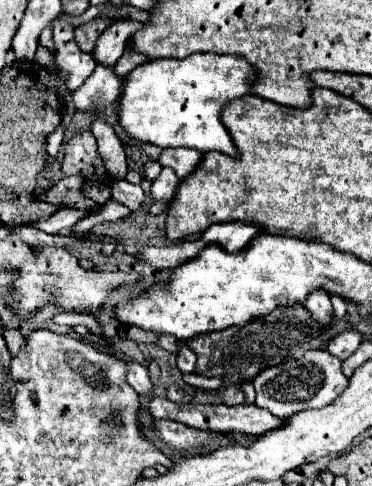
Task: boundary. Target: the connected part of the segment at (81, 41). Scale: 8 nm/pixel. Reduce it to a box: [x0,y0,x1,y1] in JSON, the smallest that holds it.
[74,18,114,54]

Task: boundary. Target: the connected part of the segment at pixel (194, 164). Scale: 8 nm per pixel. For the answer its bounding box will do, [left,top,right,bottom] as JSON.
[158,148,202,178]

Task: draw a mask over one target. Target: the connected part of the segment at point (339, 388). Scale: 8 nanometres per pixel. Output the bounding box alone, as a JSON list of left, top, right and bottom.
[252,350,348,418]

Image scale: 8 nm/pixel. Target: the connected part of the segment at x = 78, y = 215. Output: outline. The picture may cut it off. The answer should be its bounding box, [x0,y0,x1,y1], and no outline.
[26,208,96,234]

